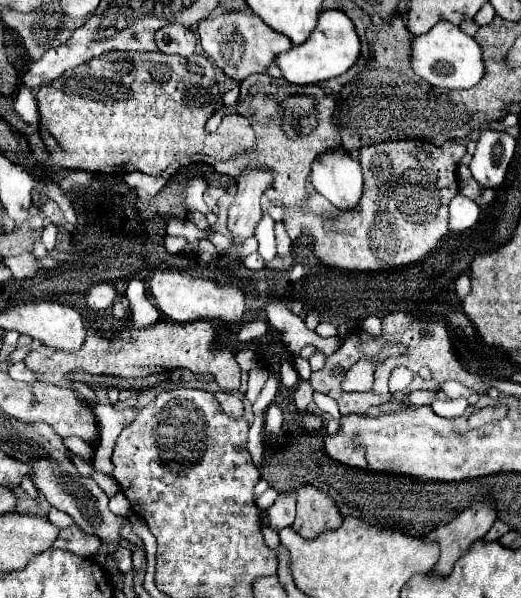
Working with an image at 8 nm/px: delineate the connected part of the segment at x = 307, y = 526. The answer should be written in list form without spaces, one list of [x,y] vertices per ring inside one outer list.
[[[300,486],[296,492],[296,520],[292,528],[306,540],[312,540],[324,530],[340,528],[342,516],[328,494],[314,486]]]

